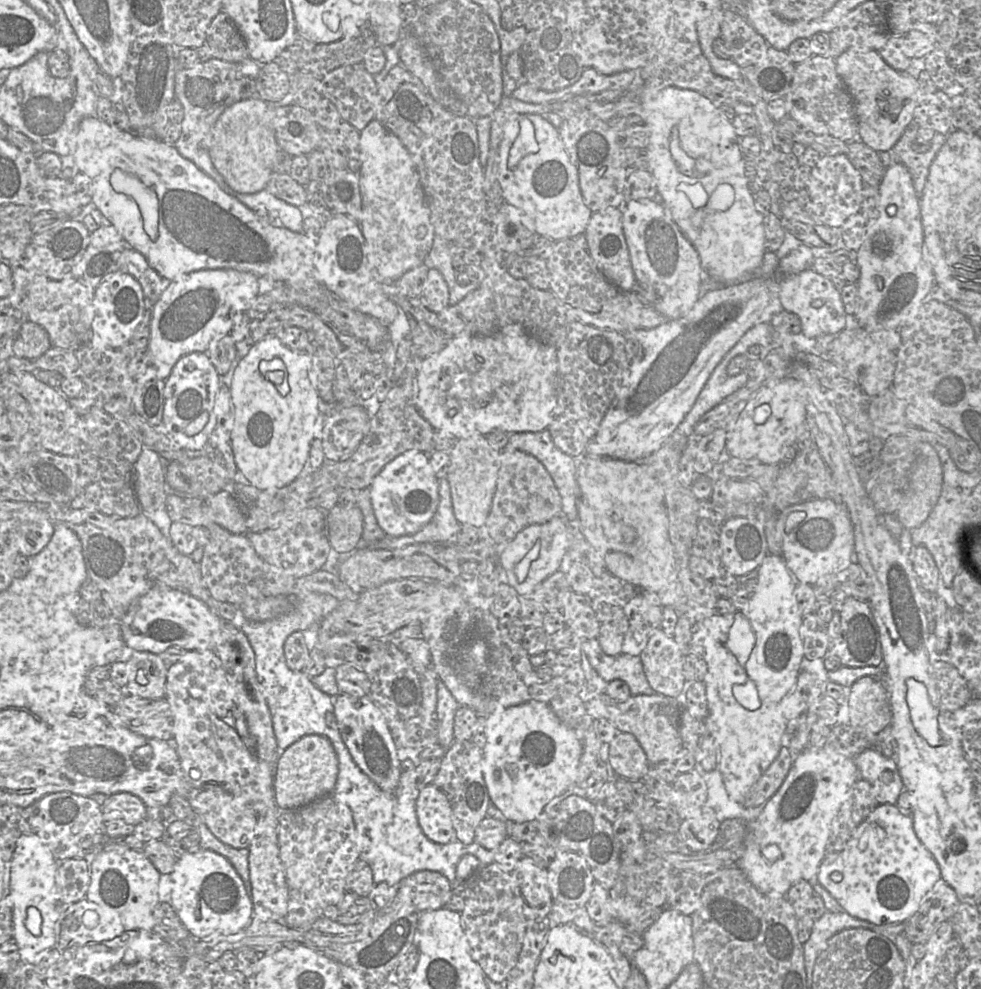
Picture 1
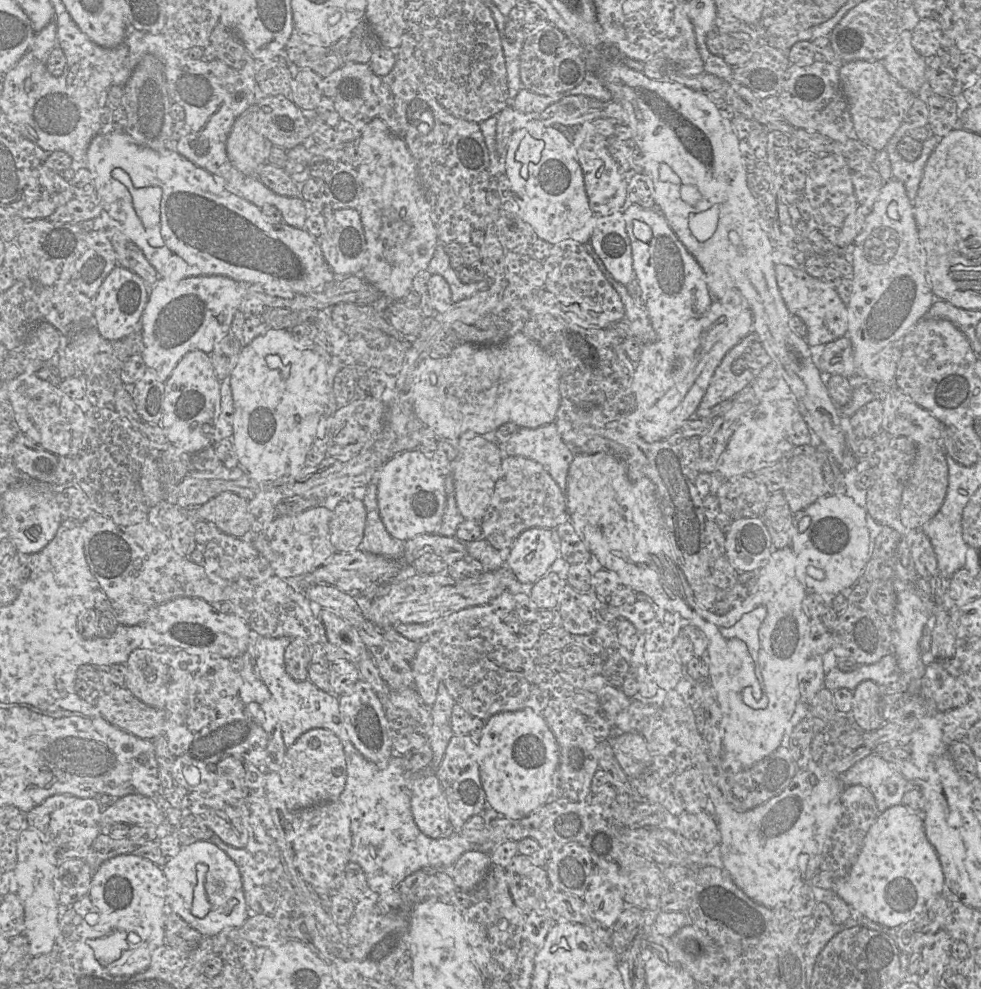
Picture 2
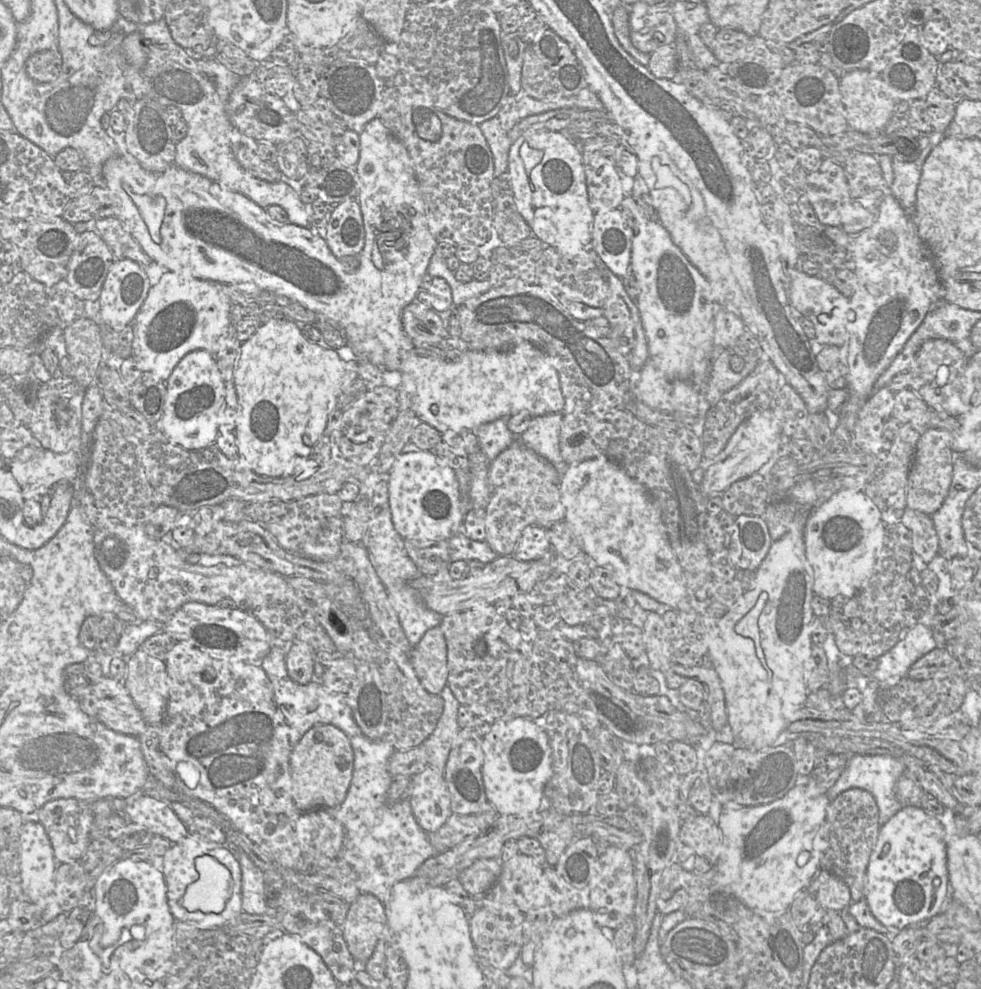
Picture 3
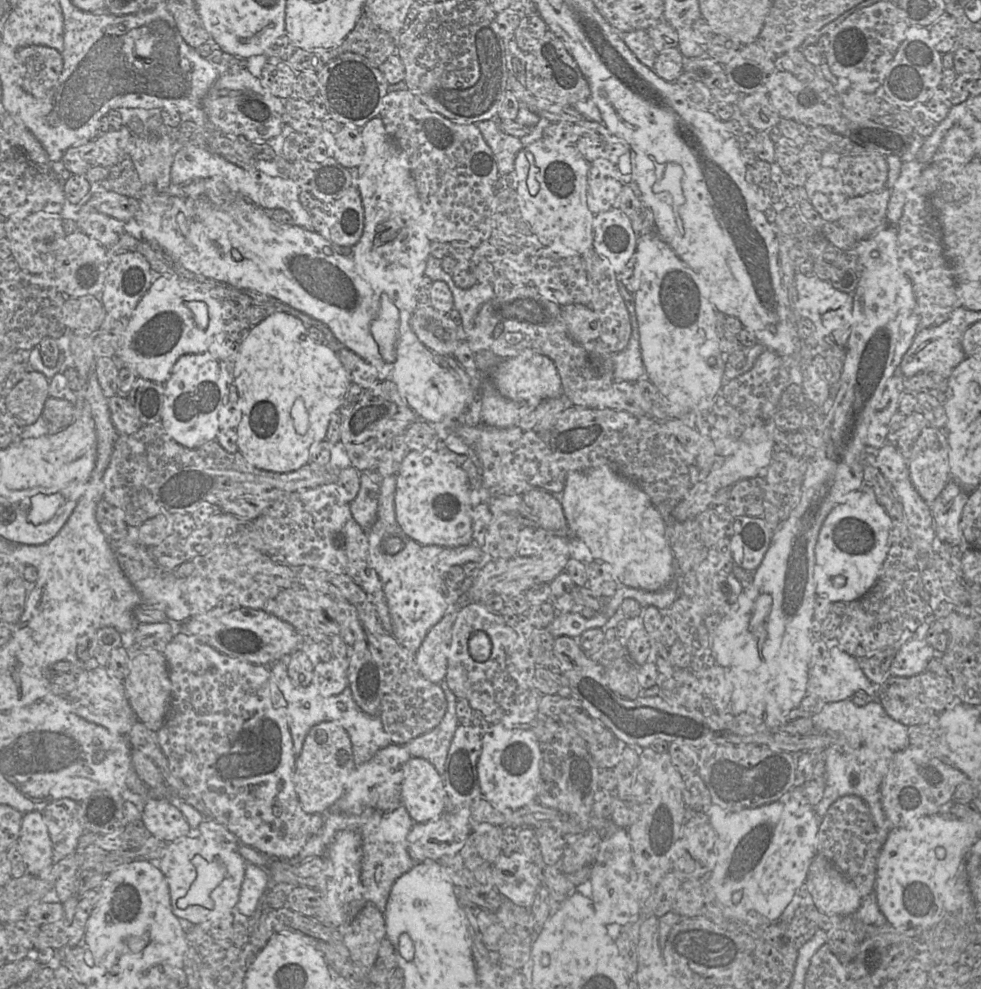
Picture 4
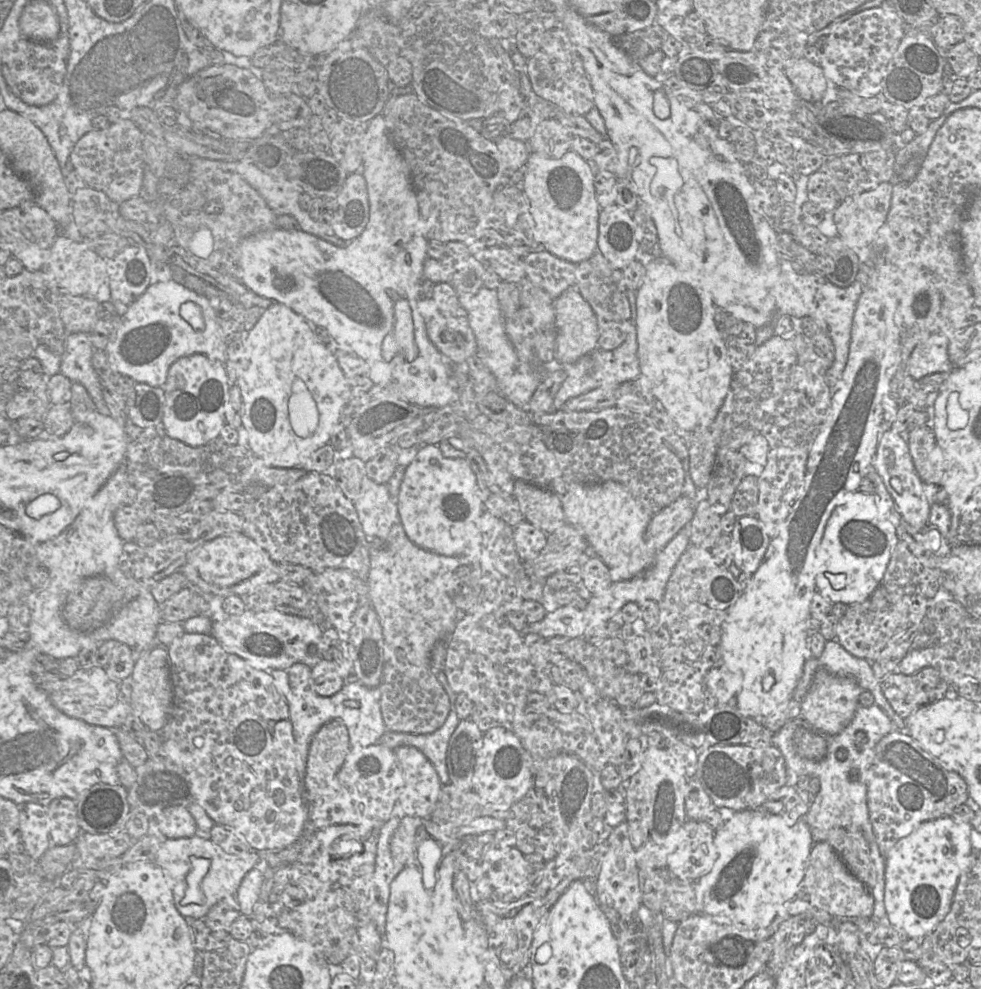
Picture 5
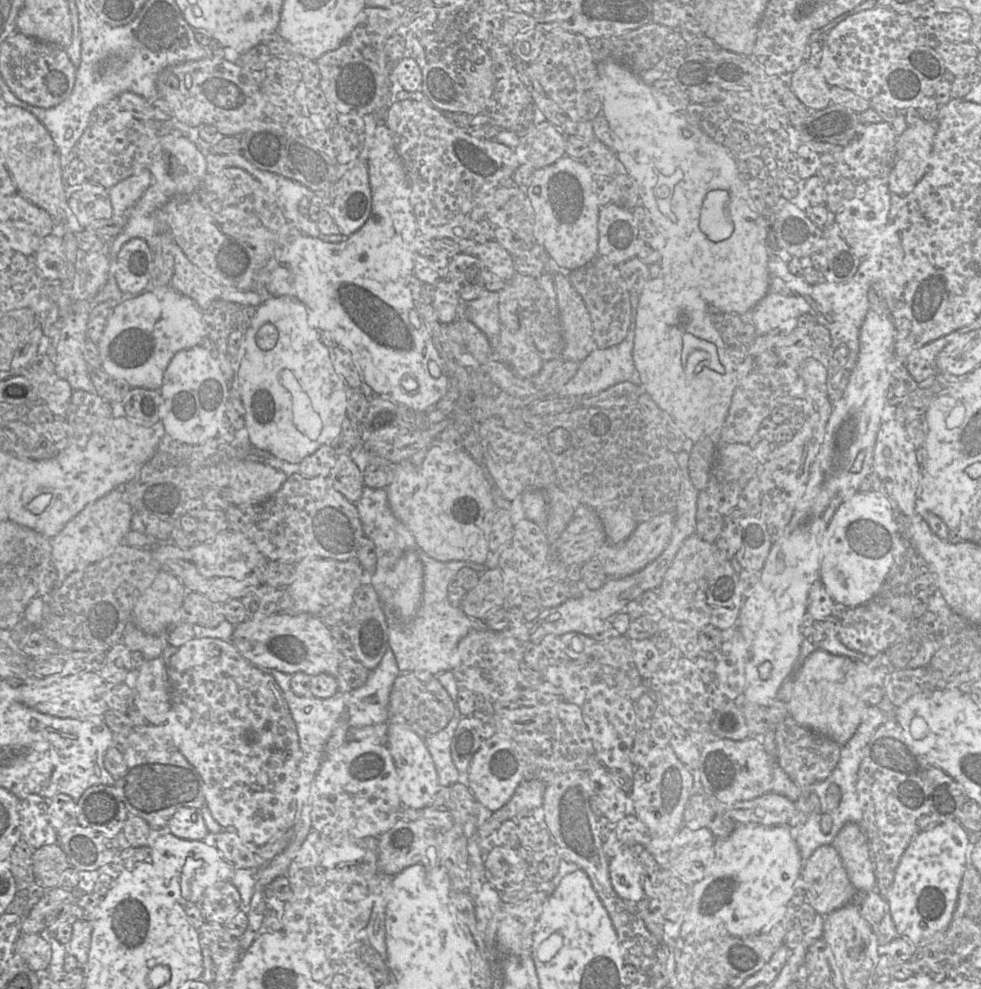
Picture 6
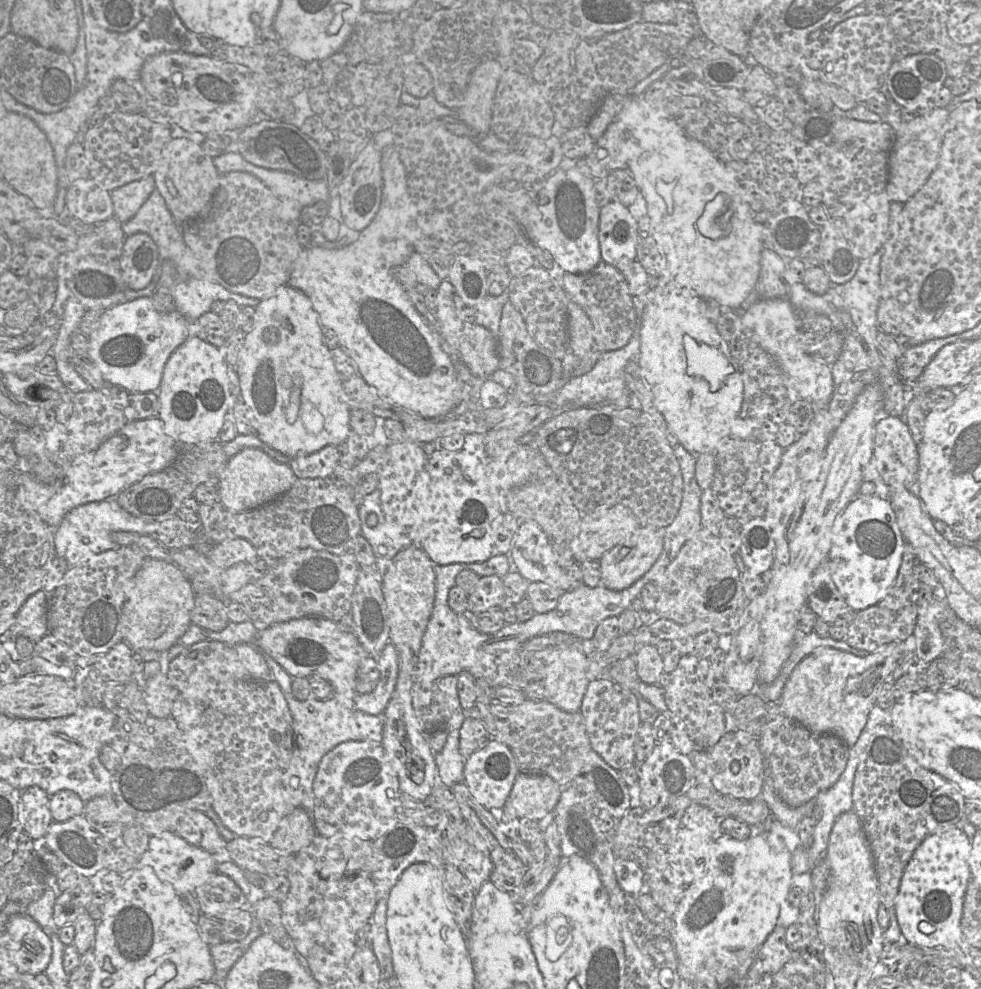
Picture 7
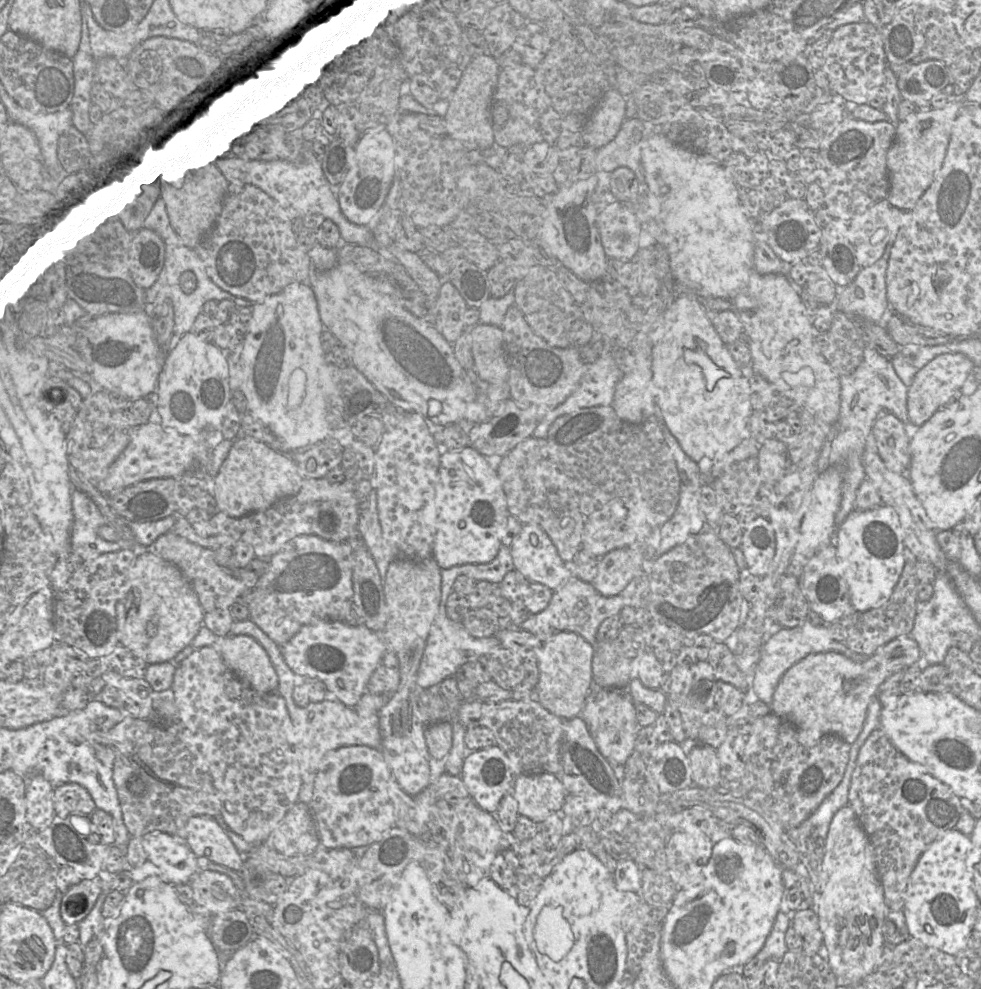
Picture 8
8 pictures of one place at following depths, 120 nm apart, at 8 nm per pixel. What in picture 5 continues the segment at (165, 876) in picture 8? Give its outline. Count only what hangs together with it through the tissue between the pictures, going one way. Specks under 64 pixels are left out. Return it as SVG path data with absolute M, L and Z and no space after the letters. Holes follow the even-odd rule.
M195 834L188 838L165 839L154 863L167 877L173 878L175 907L184 918L204 919L212 906L226 896L235 896L244 876L260 863L260 854L231 855L210 839Z

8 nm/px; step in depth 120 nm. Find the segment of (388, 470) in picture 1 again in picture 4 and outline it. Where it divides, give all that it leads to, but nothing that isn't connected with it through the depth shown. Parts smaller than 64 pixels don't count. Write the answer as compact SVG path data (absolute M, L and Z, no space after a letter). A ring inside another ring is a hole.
M435 449L410 450L396 474L394 510L402 532L422 545L460 547L473 543L473 510L476 496L467 473L445 461Z

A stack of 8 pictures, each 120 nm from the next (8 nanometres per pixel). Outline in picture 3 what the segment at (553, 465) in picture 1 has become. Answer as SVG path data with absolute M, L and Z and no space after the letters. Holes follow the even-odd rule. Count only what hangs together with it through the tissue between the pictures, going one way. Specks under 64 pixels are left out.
M561 412L534 417L528 429L518 436L522 444L560 470L565 468L559 444L562 420Z

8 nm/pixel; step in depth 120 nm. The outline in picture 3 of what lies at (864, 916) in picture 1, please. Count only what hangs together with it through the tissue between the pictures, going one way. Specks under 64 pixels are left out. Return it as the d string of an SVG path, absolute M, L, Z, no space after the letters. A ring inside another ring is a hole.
M902 807L880 826L877 841L869 858L864 900L872 915L885 927L895 930L903 930L910 926L924 926L941 912L945 899L949 903L949 893L946 834L940 818L928 814L921 807Z

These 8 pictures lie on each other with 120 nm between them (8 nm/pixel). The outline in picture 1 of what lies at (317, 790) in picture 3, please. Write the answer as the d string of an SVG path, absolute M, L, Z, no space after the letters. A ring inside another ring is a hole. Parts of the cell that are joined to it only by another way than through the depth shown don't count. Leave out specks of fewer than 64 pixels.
M305 735L279 754L274 771L274 797L280 809L306 806L331 794L336 785L339 763L328 738Z

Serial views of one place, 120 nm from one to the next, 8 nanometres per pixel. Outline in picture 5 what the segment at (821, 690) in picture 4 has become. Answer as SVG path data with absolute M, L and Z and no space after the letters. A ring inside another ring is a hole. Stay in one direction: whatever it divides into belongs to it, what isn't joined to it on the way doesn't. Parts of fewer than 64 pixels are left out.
M835 640L826 641L819 658L810 656L805 661L802 676L793 692L792 698L802 701L809 691L816 673L824 669L829 673L853 678L862 690L870 691L875 703L889 716L896 728L904 730L904 720L892 709L885 698L870 661L853 656Z

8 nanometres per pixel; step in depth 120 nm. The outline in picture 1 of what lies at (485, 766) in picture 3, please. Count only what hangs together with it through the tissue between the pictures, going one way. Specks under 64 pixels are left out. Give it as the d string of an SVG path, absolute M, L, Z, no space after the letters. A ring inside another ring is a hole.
M528 701L486 716L482 772L491 802L507 821L536 819L554 798L575 786L582 755L577 732L563 723L547 703Z

